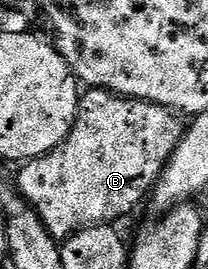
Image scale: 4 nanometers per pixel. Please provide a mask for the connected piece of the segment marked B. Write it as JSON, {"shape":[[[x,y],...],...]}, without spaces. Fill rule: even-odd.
{"shape":[[[106,88],[88,89],[77,101],[77,117],[67,138],[46,156],[28,161],[22,167],[25,169],[17,176],[17,190],[37,211],[58,242],[68,240],[84,228],[113,224],[120,216],[127,215],[144,196],[146,199],[152,193],[171,154],[185,135],[186,125],[181,124],[181,120],[178,113],[158,104],[117,96]]]}

